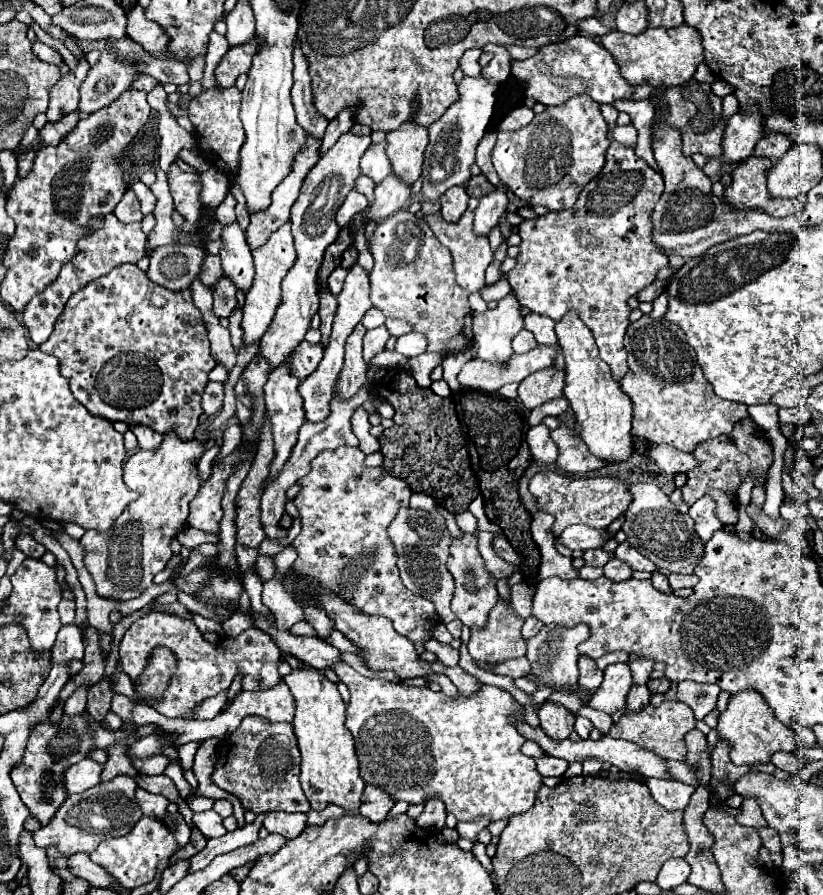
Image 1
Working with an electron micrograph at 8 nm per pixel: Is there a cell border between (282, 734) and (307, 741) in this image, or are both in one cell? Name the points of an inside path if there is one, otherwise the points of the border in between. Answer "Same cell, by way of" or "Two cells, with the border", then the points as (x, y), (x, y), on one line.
Two cells, with the border (291, 723), (301, 756), (299, 779), (301, 780), (302, 790), (308, 802), (310, 802), (311, 809)

